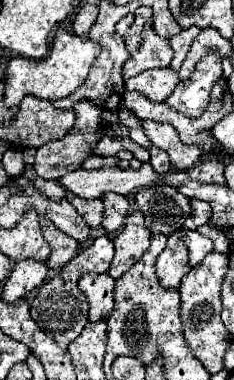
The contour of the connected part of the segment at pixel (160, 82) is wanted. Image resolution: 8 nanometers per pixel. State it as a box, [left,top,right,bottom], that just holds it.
[125,68,179,102]

